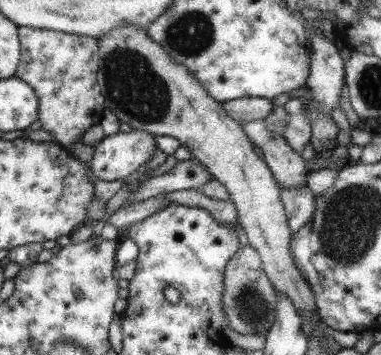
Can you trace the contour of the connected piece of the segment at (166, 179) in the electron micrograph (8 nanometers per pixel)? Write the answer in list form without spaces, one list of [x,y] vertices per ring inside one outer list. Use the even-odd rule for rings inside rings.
[[[190,160],[176,162],[176,166],[170,168],[166,174],[140,182],[134,196],[128,198],[126,202],[140,202],[140,200],[162,196],[166,192],[176,192],[176,190],[198,190],[204,186],[204,182],[210,182],[210,180],[212,180],[212,174],[208,172],[206,166],[194,164]]]

